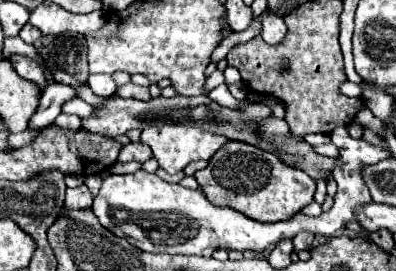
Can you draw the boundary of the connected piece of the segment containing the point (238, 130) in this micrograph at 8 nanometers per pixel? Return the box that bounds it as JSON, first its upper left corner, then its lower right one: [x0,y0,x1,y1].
[83,95,337,179]

